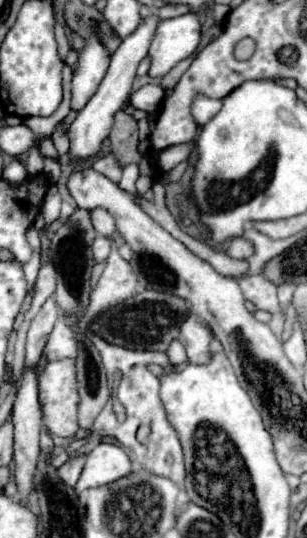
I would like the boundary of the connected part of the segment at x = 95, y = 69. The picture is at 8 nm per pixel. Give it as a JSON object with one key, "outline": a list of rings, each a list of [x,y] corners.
{"outline":[[[91,38],[85,42],[85,50],[79,56],[77,66],[79,68],[73,74],[73,110],[81,110],[97,90],[109,66],[109,54],[99,40]]]}

